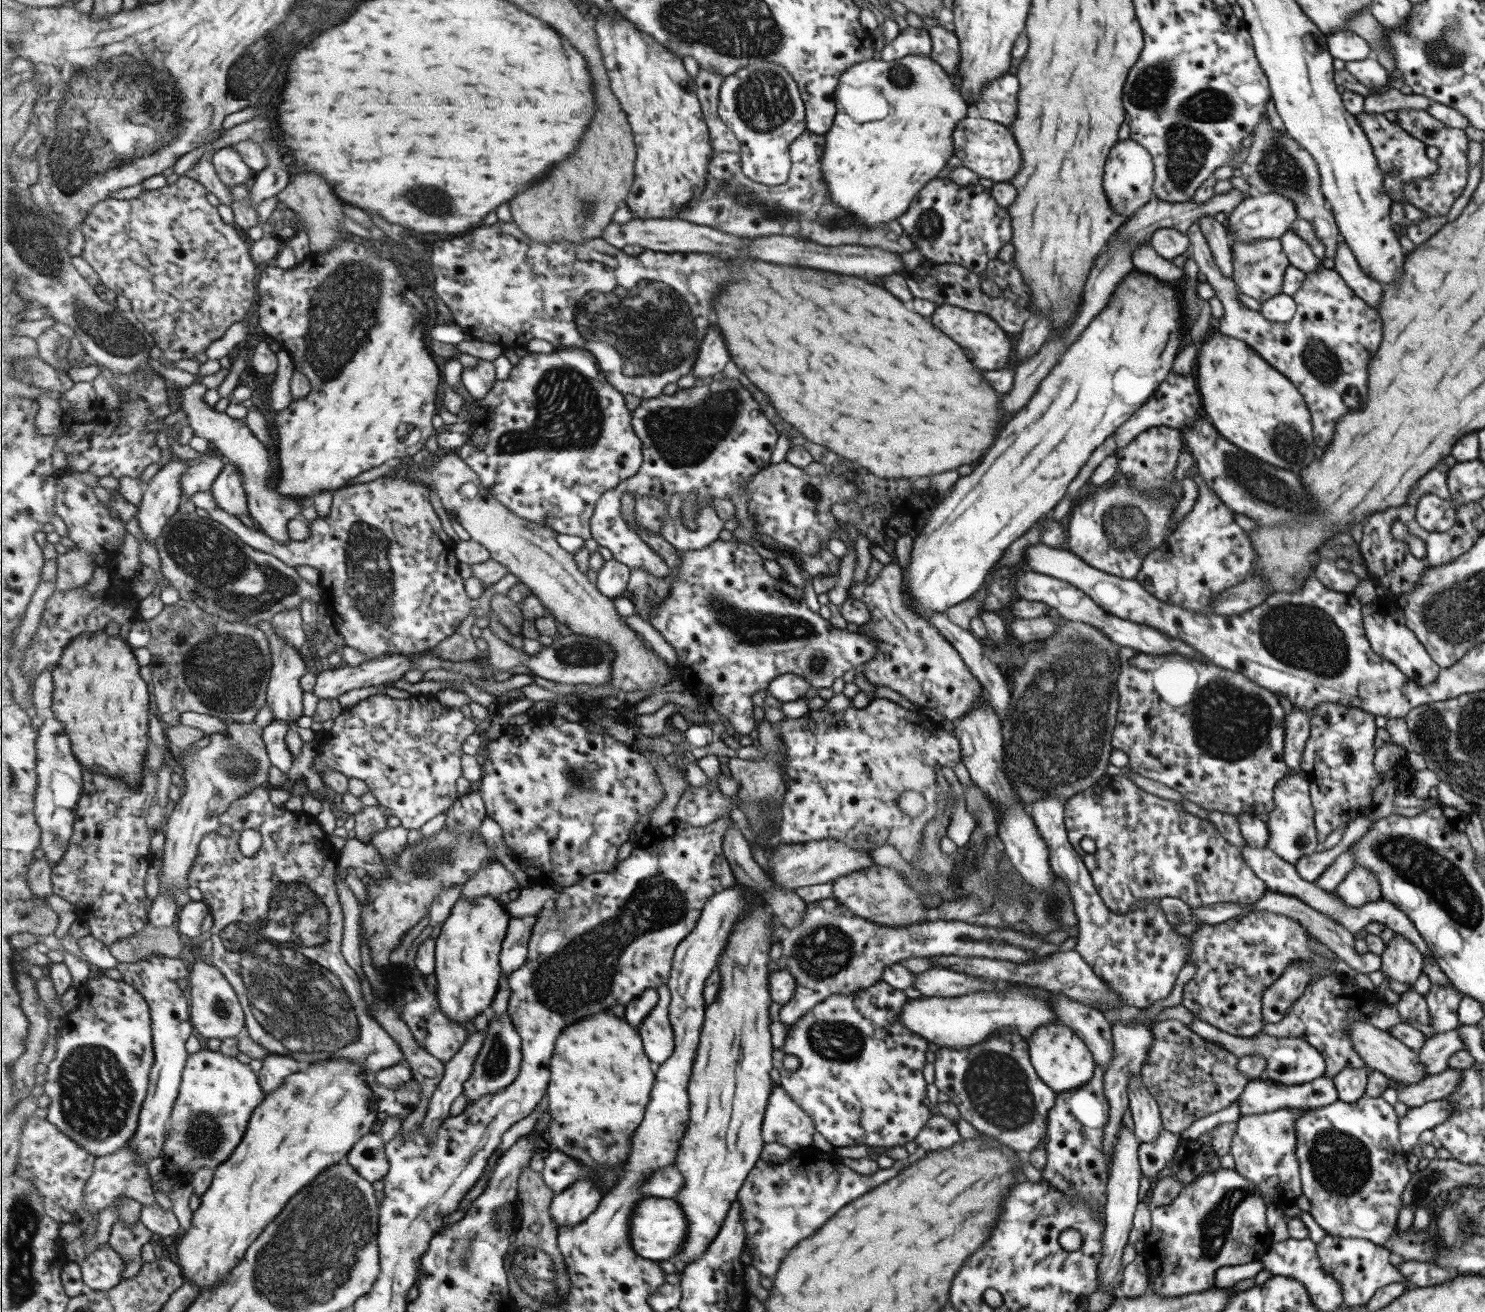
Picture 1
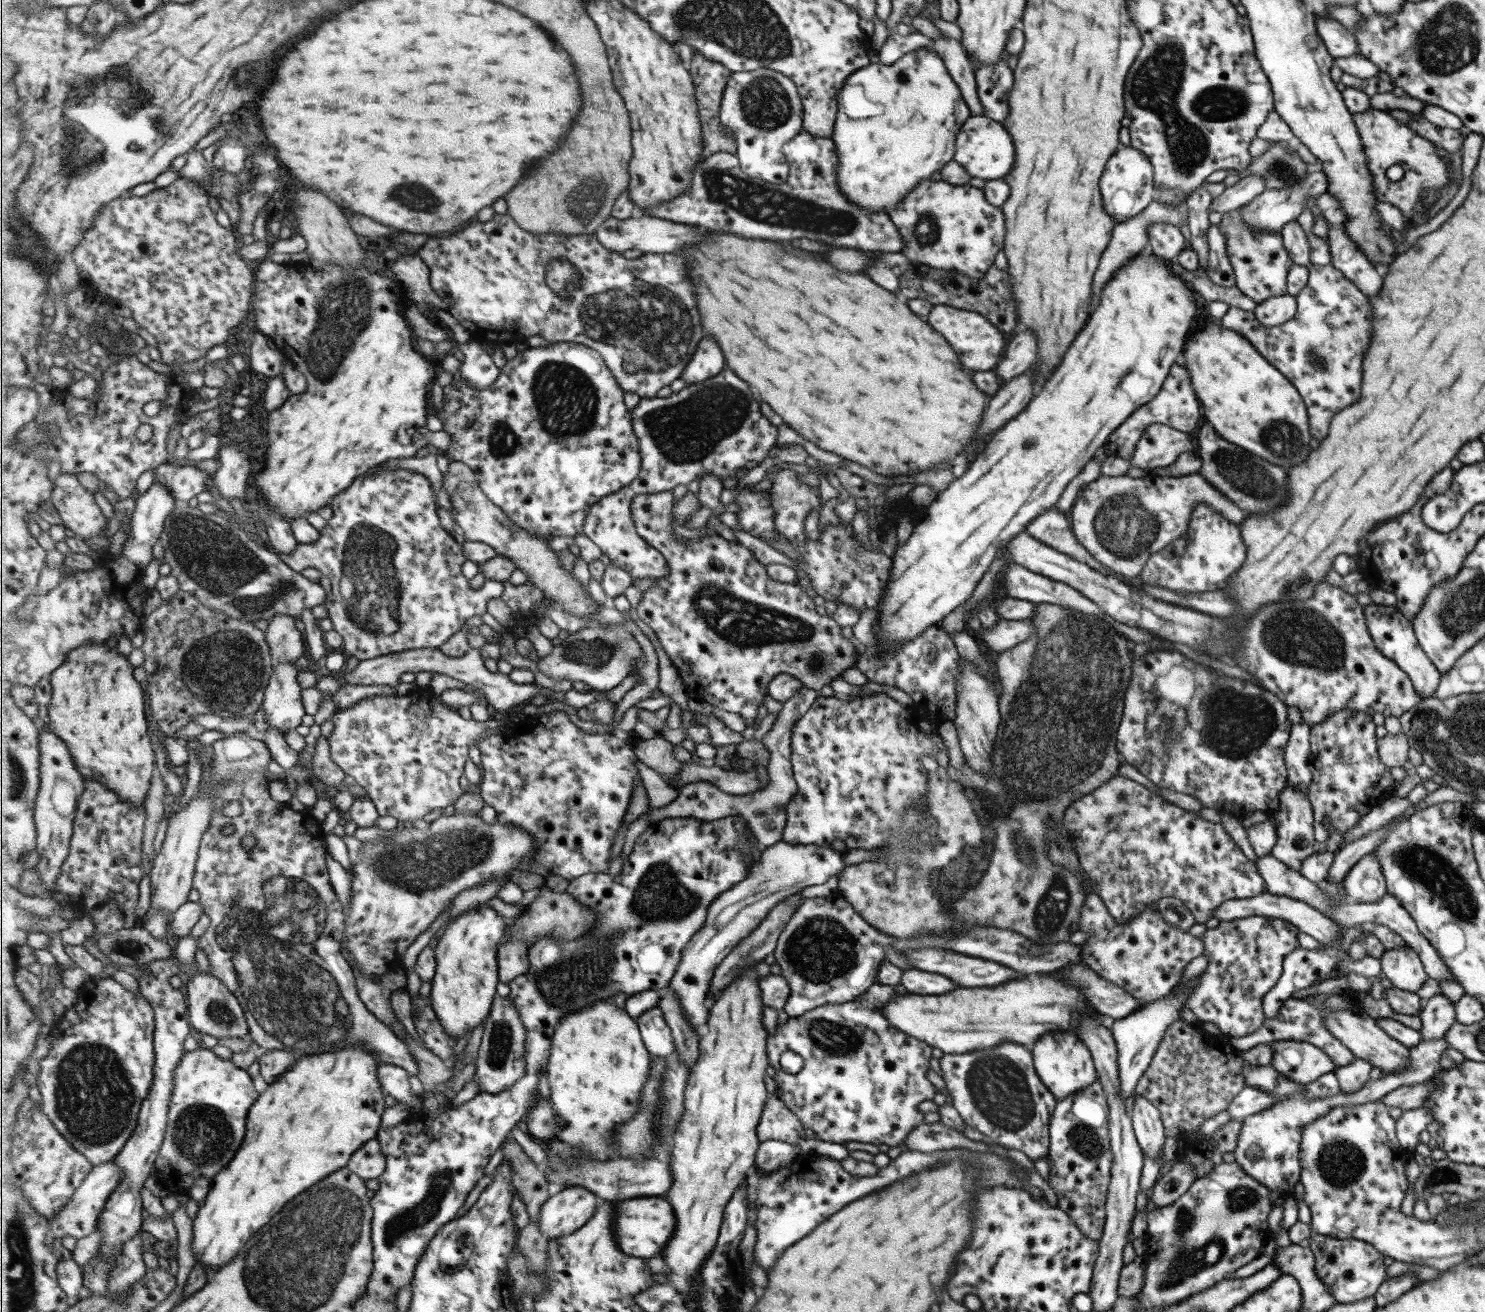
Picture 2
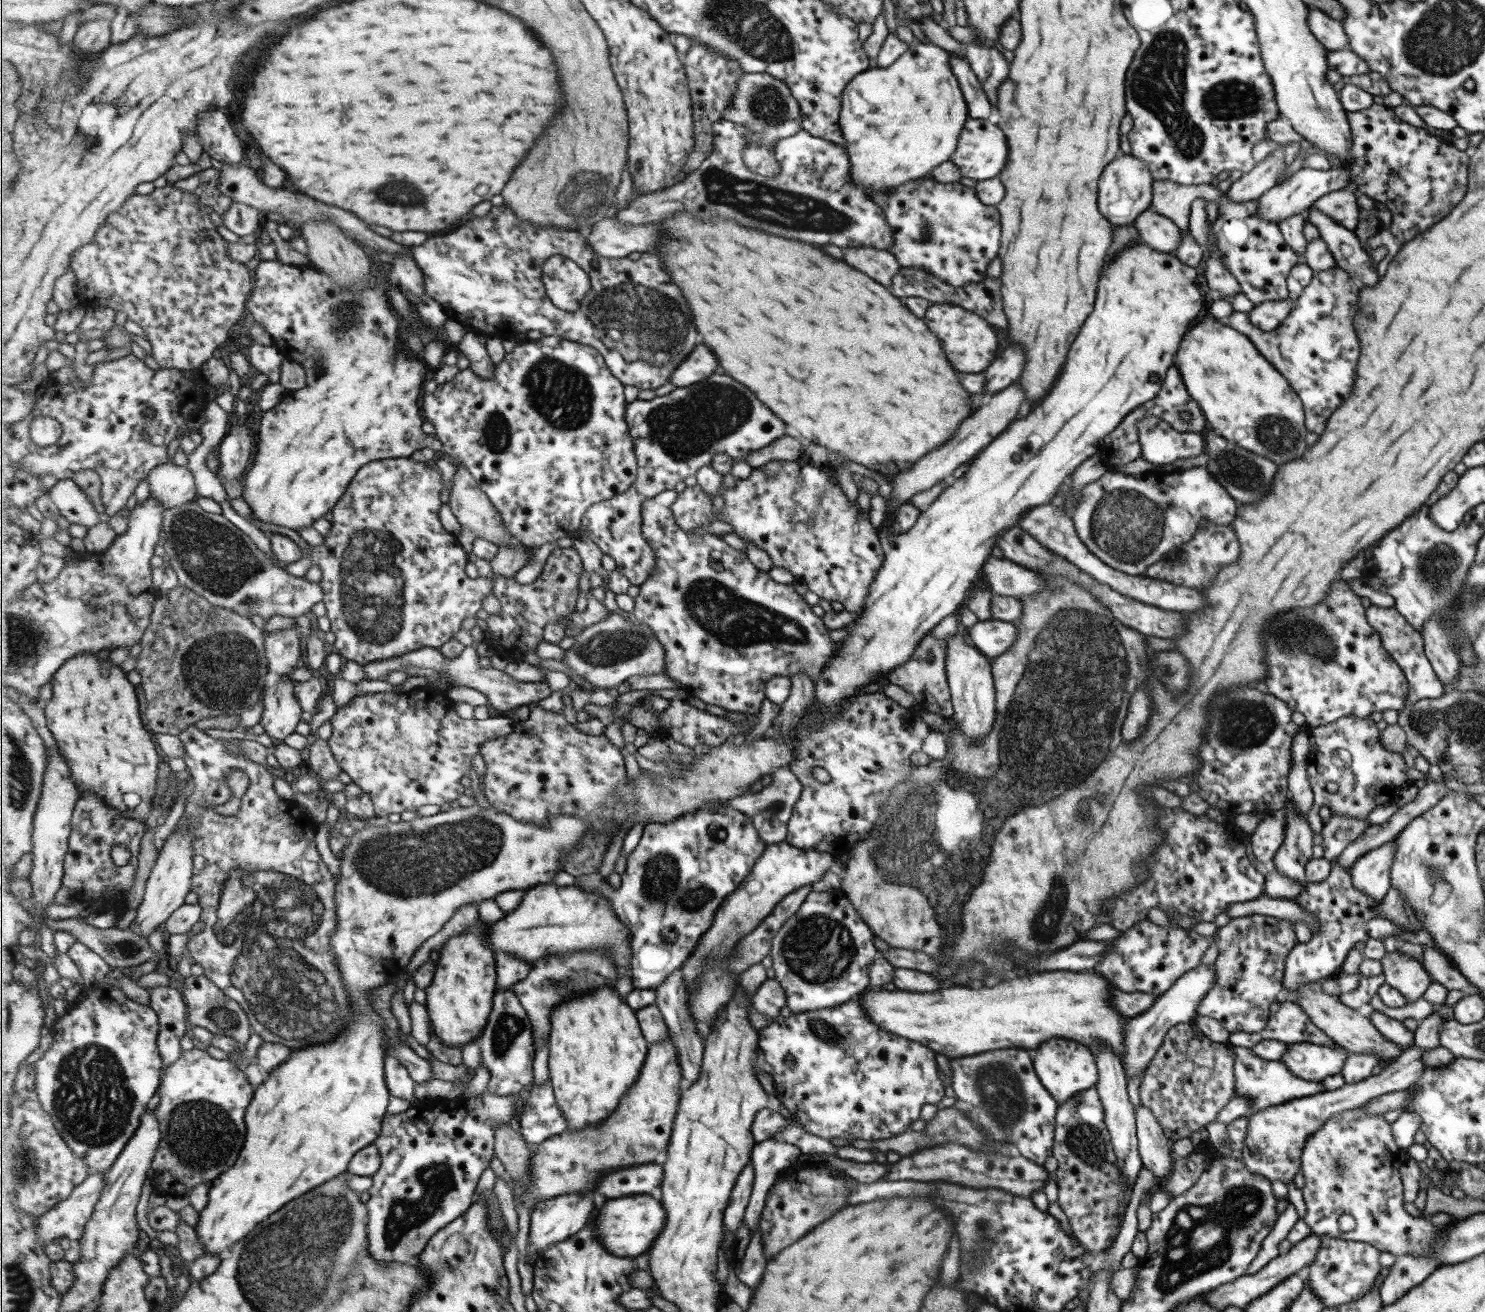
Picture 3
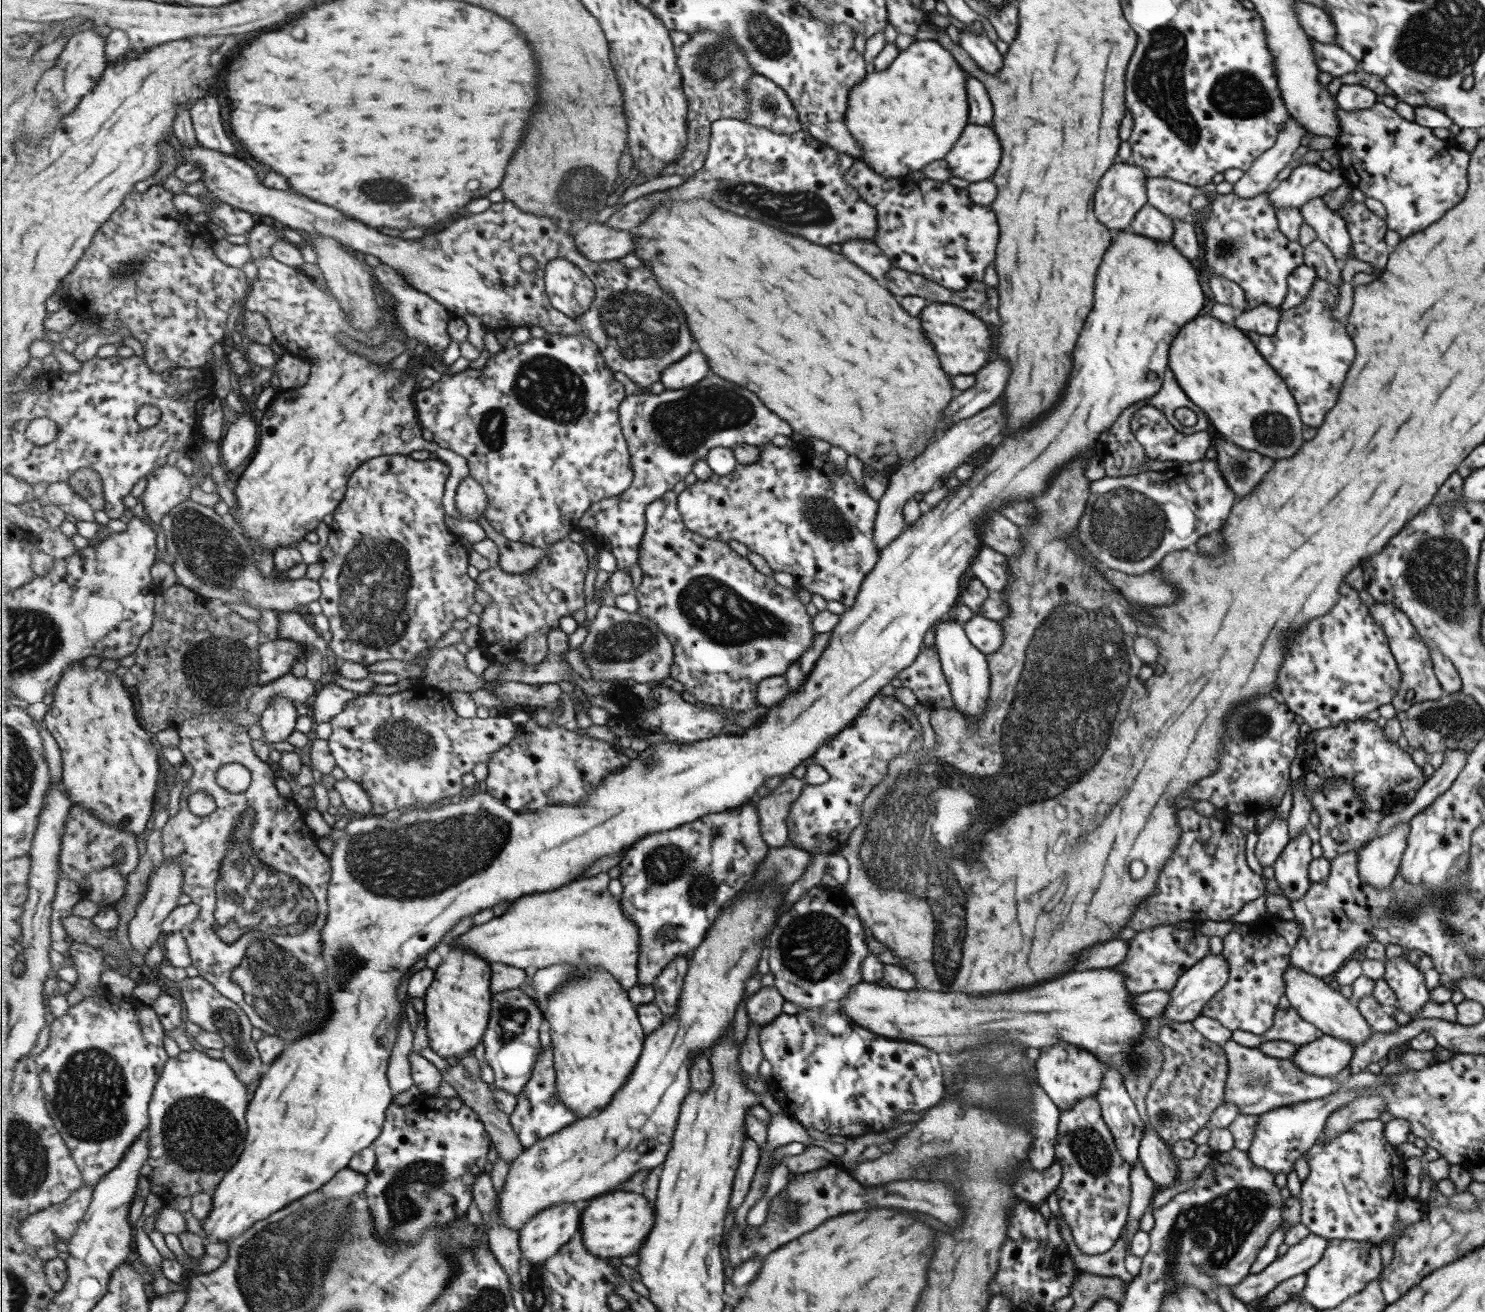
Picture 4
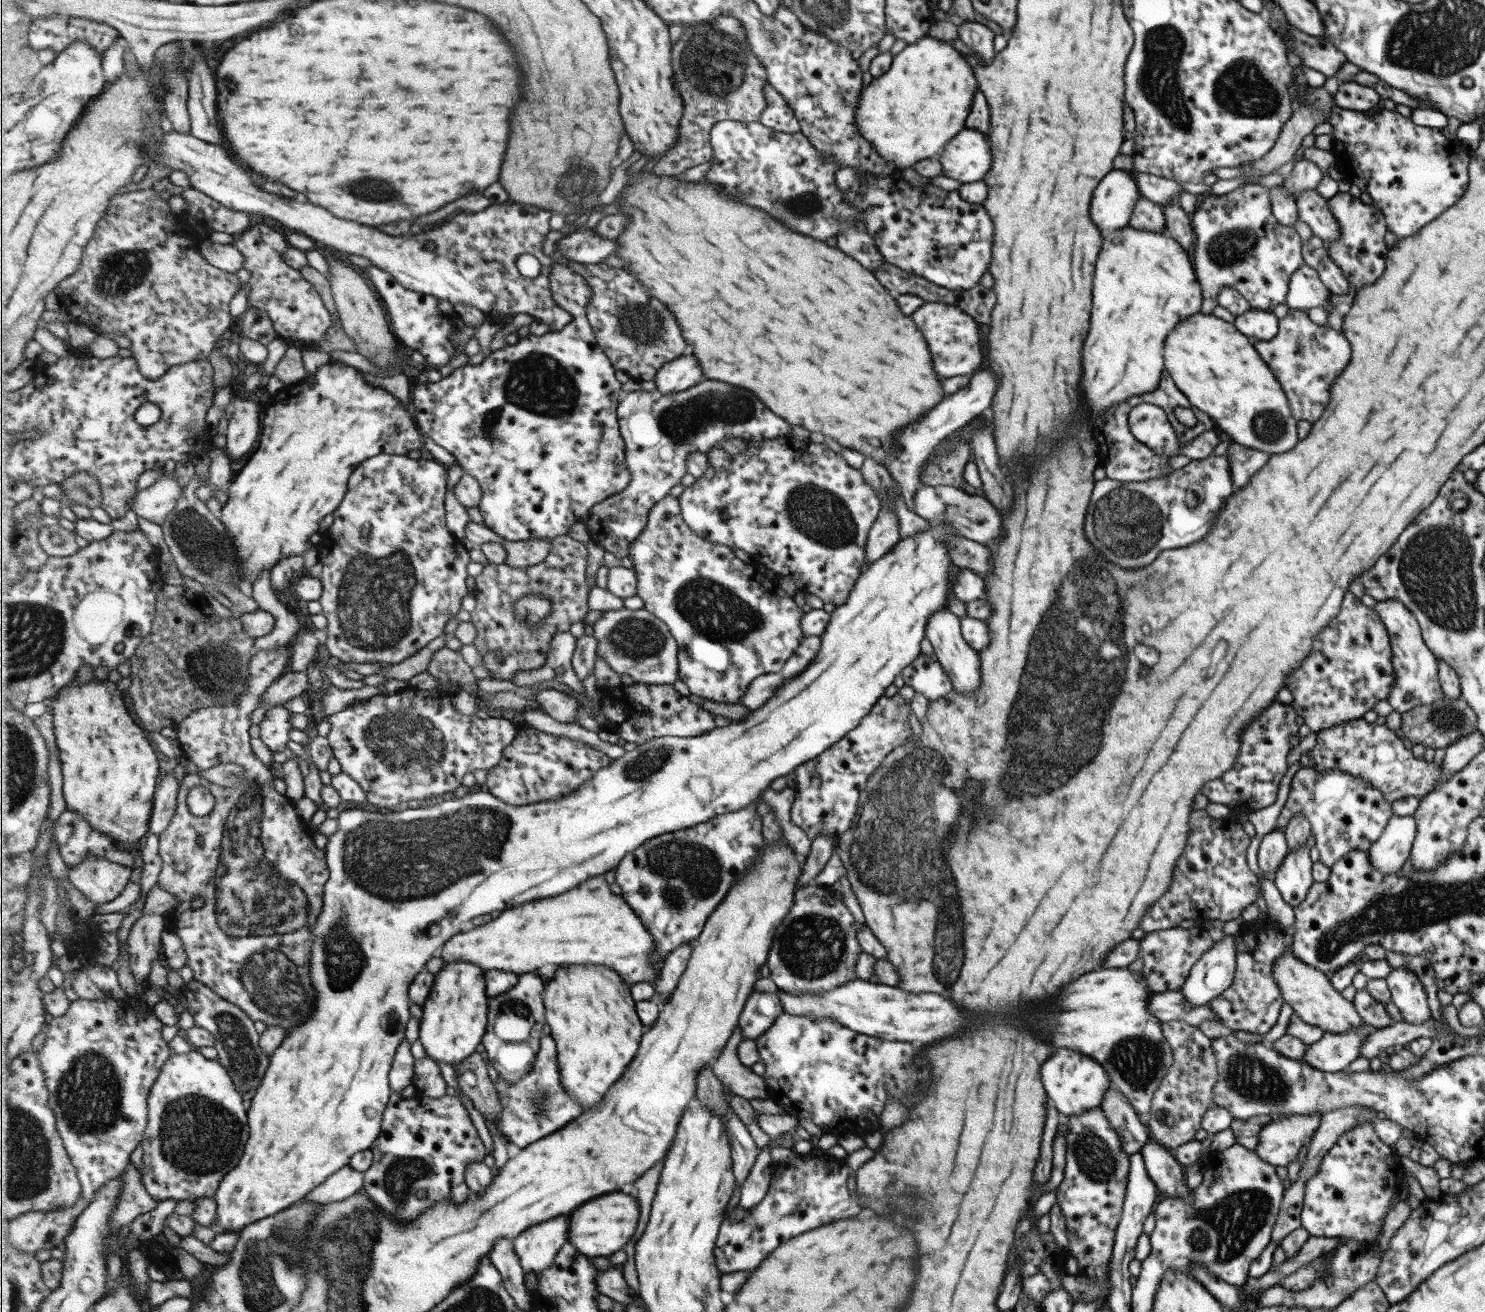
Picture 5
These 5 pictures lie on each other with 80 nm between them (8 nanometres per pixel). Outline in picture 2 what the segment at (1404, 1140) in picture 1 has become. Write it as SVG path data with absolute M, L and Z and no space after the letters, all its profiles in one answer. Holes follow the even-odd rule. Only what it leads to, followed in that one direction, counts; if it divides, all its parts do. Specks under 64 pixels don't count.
M1422 1106L1413 1110L1404 1110L1395 1123L1395 1136L1399 1146L1412 1150L1419 1143L1418 1134L1432 1121L1432 1114Z

